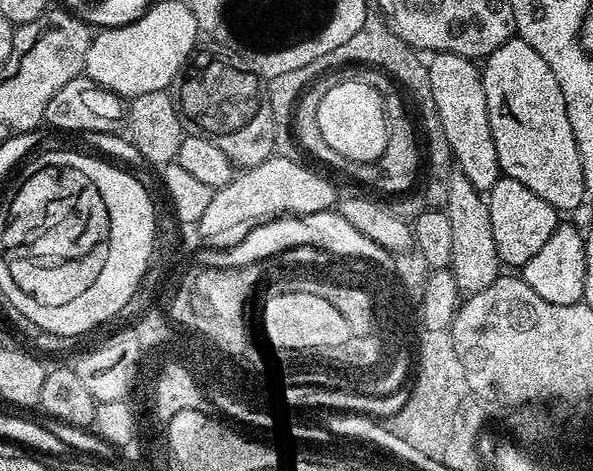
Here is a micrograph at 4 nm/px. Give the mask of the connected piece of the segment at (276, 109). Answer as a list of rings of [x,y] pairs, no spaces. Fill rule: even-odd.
[[[366,18],[363,29],[355,33],[345,44],[338,49],[311,61],[311,65],[303,65],[303,69],[290,69],[287,73],[279,73],[279,77],[271,77],[265,83],[265,97],[269,100],[271,117],[273,118],[273,134],[278,140],[289,139],[291,124],[293,122],[293,109],[297,106],[297,100],[301,98],[302,91],[318,77],[324,75],[338,64],[364,65],[385,72],[398,88],[406,87],[408,98],[417,97],[417,103],[421,103],[421,111],[416,115],[425,115],[425,127],[433,127],[438,119],[433,119],[435,103],[429,103],[431,94],[431,81],[429,80],[429,68],[426,60],[414,48],[409,47],[400,39],[385,22],[384,18]],[[342,59],[340,63],[337,63]],[[401,86],[401,87],[400,87]]]

